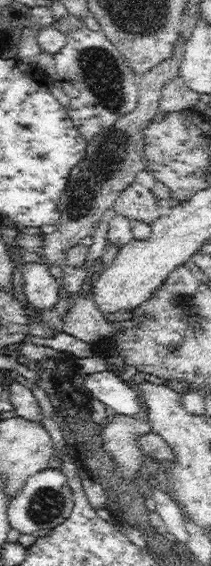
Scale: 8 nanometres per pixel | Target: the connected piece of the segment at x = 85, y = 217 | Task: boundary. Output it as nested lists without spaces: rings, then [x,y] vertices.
[[[179,39],[179,43],[173,48],[172,54],[163,62],[152,67],[147,74],[139,78],[138,101],[135,109],[127,115],[119,116],[115,121],[113,130],[117,137],[121,137],[121,143],[109,143],[108,131],[103,129],[98,137],[91,139],[86,145],[85,155],[78,165],[72,169],[67,187],[61,195],[58,208],[61,214],[60,222],[56,225],[56,231],[43,235],[43,255],[47,263],[66,263],[65,253],[77,245],[83,237],[87,237],[93,228],[101,221],[103,213],[111,208],[119,194],[129,184],[134,183],[137,173],[144,169],[144,135],[143,131],[153,119],[156,119],[159,111],[159,99],[161,89],[167,81],[179,78],[180,63],[183,61],[186,40]]]

